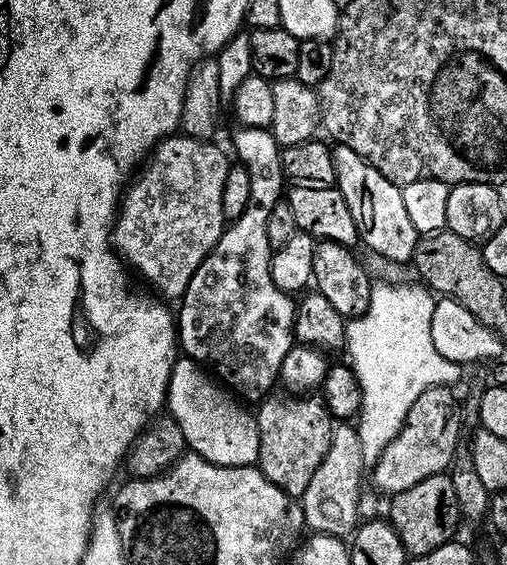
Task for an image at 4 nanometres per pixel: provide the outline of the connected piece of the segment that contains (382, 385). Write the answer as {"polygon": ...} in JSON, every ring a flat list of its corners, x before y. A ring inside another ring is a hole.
{"polygon":[[379,282,372,287,369,306,363,316,352,319,347,326,345,352,351,355,350,363,361,386,361,406,357,413,357,427,361,438,361,454,364,465,374,465,381,453,397,438,409,406,421,398,426,388,455,386,459,380,460,365,447,361,437,352,433,321,435,319,436,297,426,287,405,288,398,283]]}

